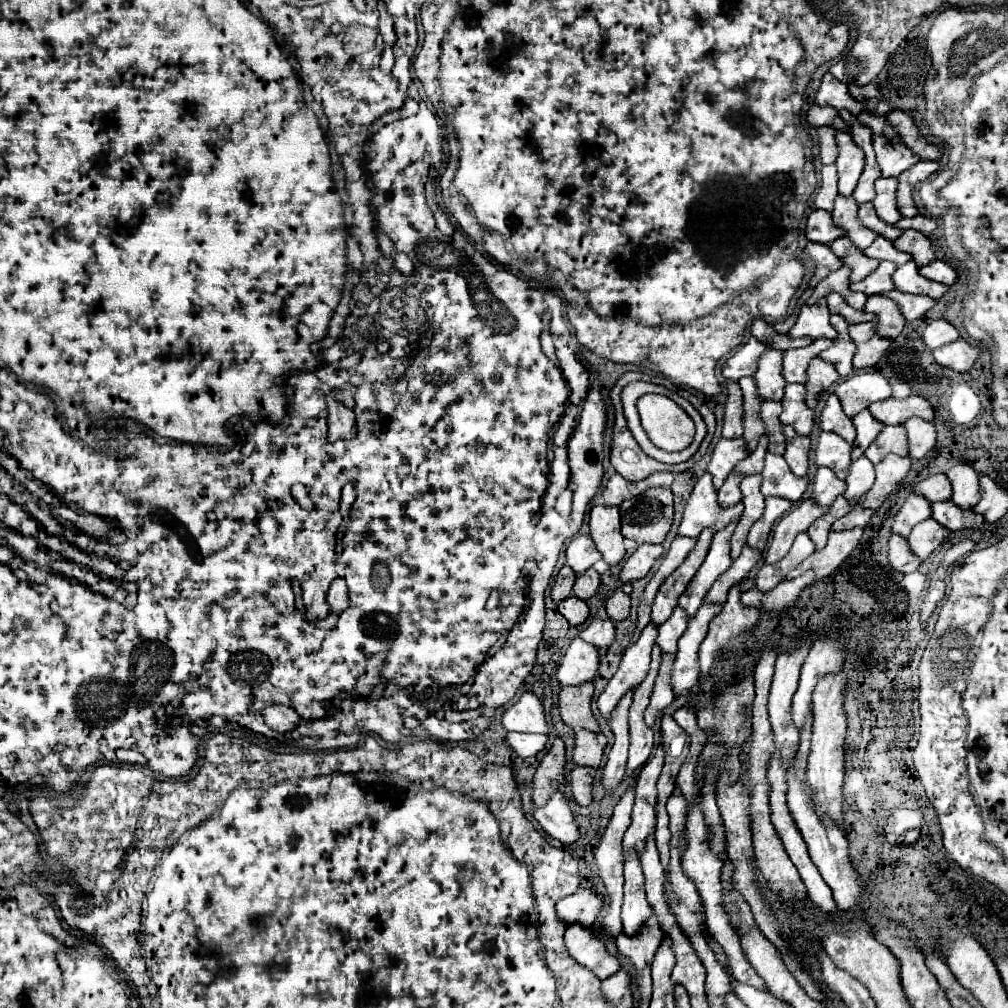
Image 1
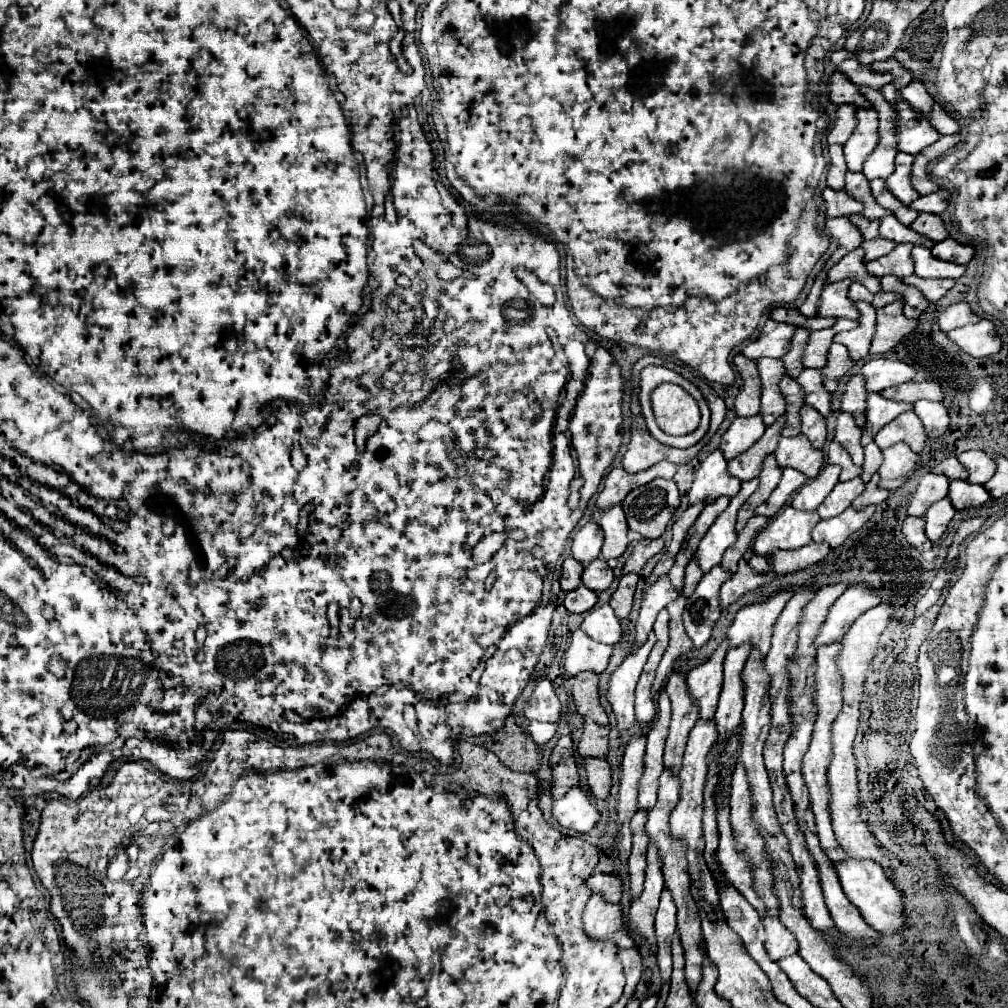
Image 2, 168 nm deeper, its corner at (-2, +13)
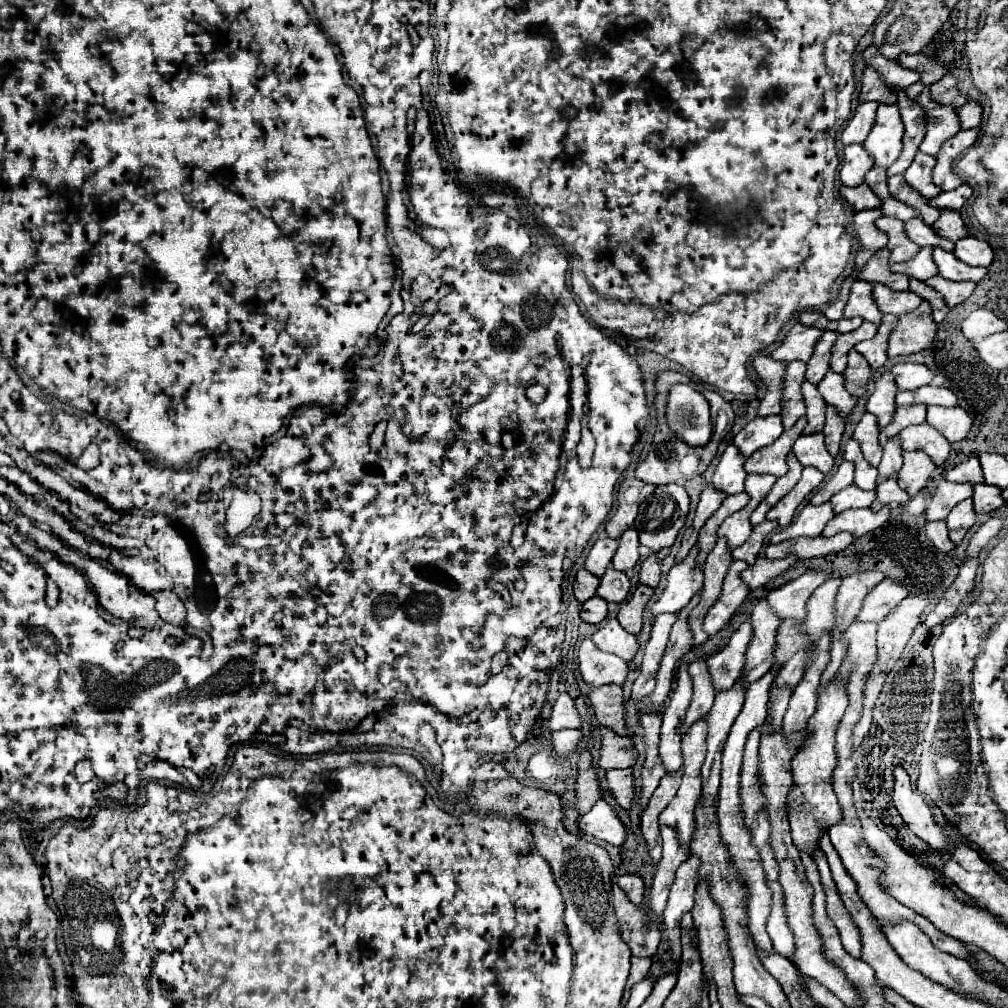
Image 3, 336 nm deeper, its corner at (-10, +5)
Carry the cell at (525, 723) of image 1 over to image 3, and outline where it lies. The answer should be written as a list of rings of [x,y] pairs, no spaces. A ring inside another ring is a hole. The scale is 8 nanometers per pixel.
[[[561,694],[553,706],[549,730],[567,730],[567,728],[581,728],[581,718],[577,714],[573,698],[569,694]]]

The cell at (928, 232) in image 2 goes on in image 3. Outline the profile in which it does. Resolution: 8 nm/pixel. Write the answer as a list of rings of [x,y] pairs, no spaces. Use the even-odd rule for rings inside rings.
[[[943,210],[939,220],[933,224],[933,230],[943,236],[943,238],[949,238],[953,242],[969,236],[965,224],[963,224],[963,218],[957,210]]]

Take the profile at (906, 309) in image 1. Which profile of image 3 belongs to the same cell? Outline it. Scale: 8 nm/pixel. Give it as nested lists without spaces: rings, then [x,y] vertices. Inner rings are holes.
[[[933,276],[933,278],[927,280],[927,284],[943,294],[949,308],[953,308],[953,306],[961,304],[963,300],[967,300],[973,294],[975,286],[977,286],[975,282],[951,282],[943,276]]]

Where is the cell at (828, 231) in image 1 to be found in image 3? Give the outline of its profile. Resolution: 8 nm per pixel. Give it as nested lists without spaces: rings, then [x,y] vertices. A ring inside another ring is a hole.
[[[859,184],[855,188],[849,186],[841,186],[841,196],[847,198],[847,202],[853,206],[855,212],[865,210],[865,208],[879,208],[881,200],[877,198],[877,194],[867,186],[867,184]]]

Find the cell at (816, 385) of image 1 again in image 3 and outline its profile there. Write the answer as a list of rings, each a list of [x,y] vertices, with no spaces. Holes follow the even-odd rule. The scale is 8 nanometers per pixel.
[[[851,350],[849,352],[849,366],[845,370],[845,382],[847,382],[847,390],[853,394],[853,396],[863,396],[865,390],[867,390],[867,384],[873,376],[873,370],[871,366],[867,364],[867,360],[857,352],[857,350]]]

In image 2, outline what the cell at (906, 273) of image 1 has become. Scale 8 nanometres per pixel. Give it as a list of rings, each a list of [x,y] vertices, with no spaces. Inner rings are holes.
[[[915,246],[911,256],[915,262],[915,274],[919,278],[951,278],[951,280],[957,280],[965,272],[965,266],[957,266],[953,262],[941,262],[939,258],[933,258],[929,248],[923,248],[923,246]]]

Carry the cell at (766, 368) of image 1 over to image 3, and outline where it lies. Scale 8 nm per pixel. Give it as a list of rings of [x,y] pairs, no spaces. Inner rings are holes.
[[[825,332],[821,336],[821,340],[817,342],[815,346],[815,352],[811,356],[811,360],[807,362],[807,380],[811,384],[819,384],[821,378],[825,376],[825,372],[829,370],[829,358],[831,358],[831,348],[833,344],[837,342],[837,336],[835,332]]]

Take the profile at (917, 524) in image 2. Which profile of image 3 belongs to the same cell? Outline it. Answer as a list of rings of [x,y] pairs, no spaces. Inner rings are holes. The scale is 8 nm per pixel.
[[[943,520],[939,522],[927,522],[927,528],[925,528],[929,540],[941,550],[941,552],[951,552],[955,548],[955,544],[951,542],[949,538],[949,530],[947,530],[947,524]]]

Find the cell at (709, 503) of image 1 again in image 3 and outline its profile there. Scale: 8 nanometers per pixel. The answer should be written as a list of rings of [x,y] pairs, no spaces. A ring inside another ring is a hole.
[[[729,444],[715,468],[713,486],[725,490],[727,494],[743,492],[745,476],[747,476],[747,472],[743,470],[743,464],[745,464],[745,456],[737,450],[735,444]]]

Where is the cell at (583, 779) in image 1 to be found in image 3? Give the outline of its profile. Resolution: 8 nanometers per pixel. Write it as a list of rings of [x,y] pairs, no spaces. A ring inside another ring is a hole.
[[[609,770],[607,772],[607,788],[615,796],[621,808],[629,810],[633,796],[635,796],[635,782],[633,782],[633,770]]]

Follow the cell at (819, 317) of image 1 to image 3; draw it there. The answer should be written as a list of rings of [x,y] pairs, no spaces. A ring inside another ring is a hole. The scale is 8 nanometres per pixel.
[[[857,280],[851,288],[851,296],[849,302],[845,306],[845,318],[853,318],[853,316],[861,316],[863,320],[869,320],[873,324],[881,324],[883,312],[877,308],[875,300],[873,300],[873,284]]]

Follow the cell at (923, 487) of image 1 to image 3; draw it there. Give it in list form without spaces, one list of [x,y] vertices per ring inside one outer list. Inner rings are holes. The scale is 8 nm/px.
[[[977,456],[967,458],[965,462],[961,462],[961,464],[957,464],[955,468],[951,468],[945,478],[947,478],[949,482],[973,482],[973,484],[983,482],[983,472],[981,472],[979,458],[977,458]]]

